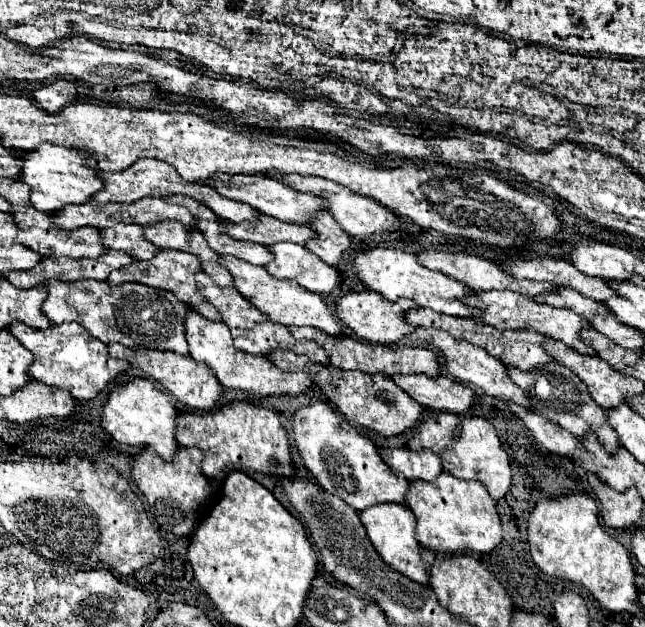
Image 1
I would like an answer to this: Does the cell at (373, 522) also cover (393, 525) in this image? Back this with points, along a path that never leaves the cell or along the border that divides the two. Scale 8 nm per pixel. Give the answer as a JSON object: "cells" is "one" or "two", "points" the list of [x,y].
{"cells":"one","points":[[381,528]]}

